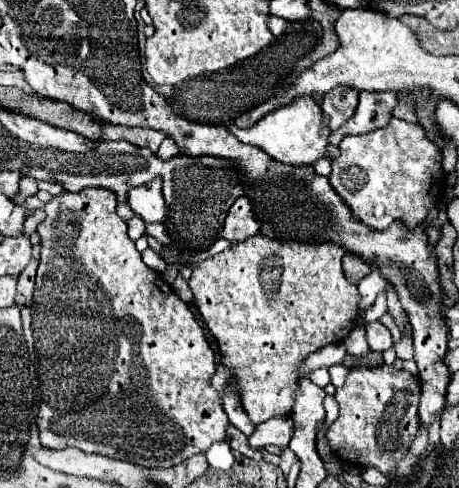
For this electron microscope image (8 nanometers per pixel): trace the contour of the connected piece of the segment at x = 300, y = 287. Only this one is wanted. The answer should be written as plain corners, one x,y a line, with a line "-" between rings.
258,234
232,244
232,248
200,262
192,270
188,284
194,294
194,304
218,342
222,364
232,374
224,394
238,392
242,408
254,424
266,422
274,416
290,416
292,392
296,392
296,380
300,380
300,364
318,348
332,342
344,342
354,328
360,294
342,272
342,256
344,248
330,242
310,244
272,240

